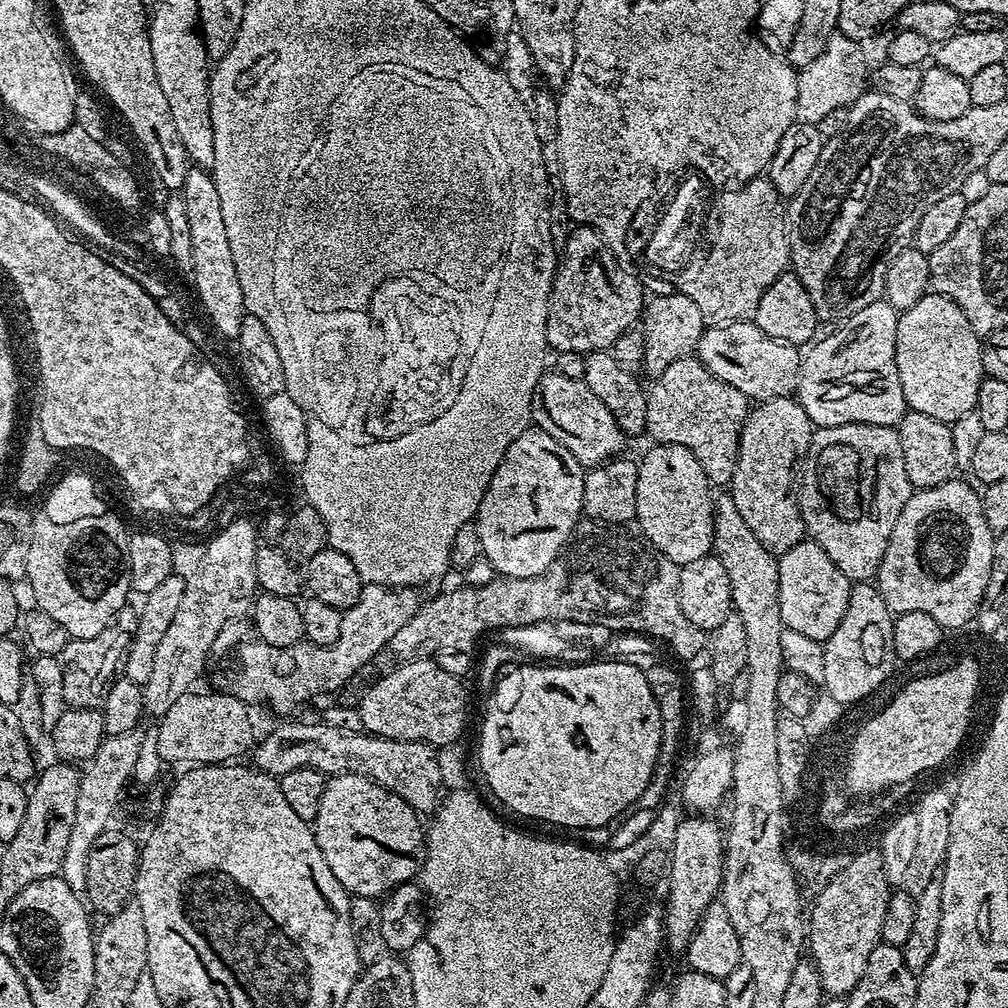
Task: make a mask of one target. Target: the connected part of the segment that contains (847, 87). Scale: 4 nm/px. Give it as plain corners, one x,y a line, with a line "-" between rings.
834,34
826,42
826,46
820,51
818,58
814,58
814,62
810,62
805,68
799,69
796,77
796,85
798,86
796,120
799,123
817,124
822,122
822,118
826,118
826,114
839,108
847,109
866,91
866,81
870,76
870,64
864,61
864,52
860,48
863,47
857,41

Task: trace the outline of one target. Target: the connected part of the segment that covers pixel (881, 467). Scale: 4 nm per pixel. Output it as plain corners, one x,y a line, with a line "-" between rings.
847,424
816,428
808,443
808,454
802,461
802,475
798,480
800,513
805,533
830,557
830,562
853,582
868,582
875,577
894,522
913,494
910,478
906,478
906,462
902,462
902,442
896,428
873,424

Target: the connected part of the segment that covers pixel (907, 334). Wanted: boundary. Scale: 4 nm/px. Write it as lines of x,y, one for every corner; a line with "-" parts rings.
923,296
910,310
899,313
896,335
896,365
902,394
909,409
930,414
943,424
952,424
962,414
976,411
978,386
984,381
981,337
970,326
966,314
944,296

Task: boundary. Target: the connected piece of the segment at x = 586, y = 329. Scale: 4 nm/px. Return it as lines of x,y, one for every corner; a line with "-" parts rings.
576,226
567,233
558,252
556,275
548,296
546,338
549,349
585,354
611,349
613,342
641,319
646,295
635,271
616,261
593,228

